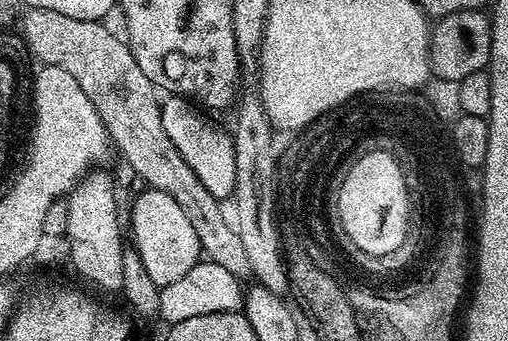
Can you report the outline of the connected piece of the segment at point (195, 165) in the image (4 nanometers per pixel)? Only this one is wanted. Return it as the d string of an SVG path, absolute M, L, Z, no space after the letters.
M169 94L161 100L163 130L167 130L167 138L171 138L171 142L175 142L179 154L183 154L183 162L187 162L187 166L191 166L191 170L199 178L199 182L207 188L212 196L229 198L232 197L233 187L235 186L235 146L233 145L233 138L228 131L224 132L223 129L216 128L204 114L206 115L194 101L183 96Z

